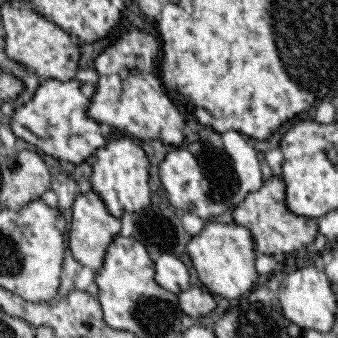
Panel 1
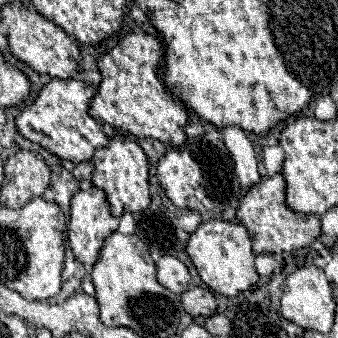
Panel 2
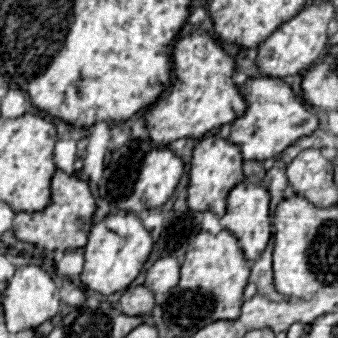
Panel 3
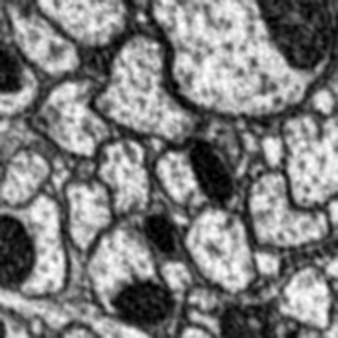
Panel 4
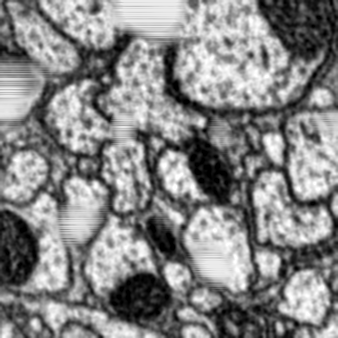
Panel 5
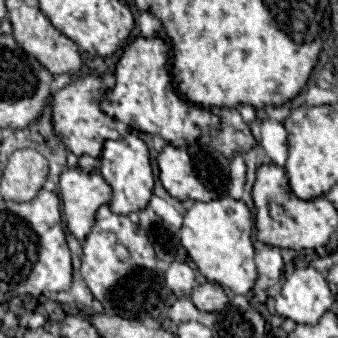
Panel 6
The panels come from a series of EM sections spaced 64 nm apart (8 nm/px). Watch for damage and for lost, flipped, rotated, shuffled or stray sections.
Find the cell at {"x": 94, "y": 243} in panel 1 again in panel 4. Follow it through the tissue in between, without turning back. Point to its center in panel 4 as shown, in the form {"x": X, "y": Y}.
{"x": 89, "y": 204}

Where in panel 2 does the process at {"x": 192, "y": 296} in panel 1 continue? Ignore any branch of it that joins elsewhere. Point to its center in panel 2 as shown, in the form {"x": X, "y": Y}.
{"x": 199, "y": 302}

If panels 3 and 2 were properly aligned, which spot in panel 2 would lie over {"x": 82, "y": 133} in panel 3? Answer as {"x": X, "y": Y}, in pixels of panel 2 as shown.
{"x": 255, "y": 133}

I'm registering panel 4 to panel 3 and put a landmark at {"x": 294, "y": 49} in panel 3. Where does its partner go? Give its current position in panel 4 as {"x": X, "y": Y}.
{"x": 43, "y": 49}

